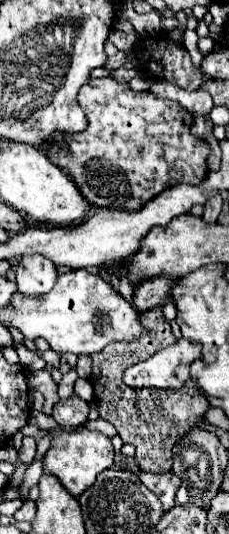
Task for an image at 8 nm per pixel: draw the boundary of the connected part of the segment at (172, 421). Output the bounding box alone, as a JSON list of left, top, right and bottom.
[91,309,209,473]

